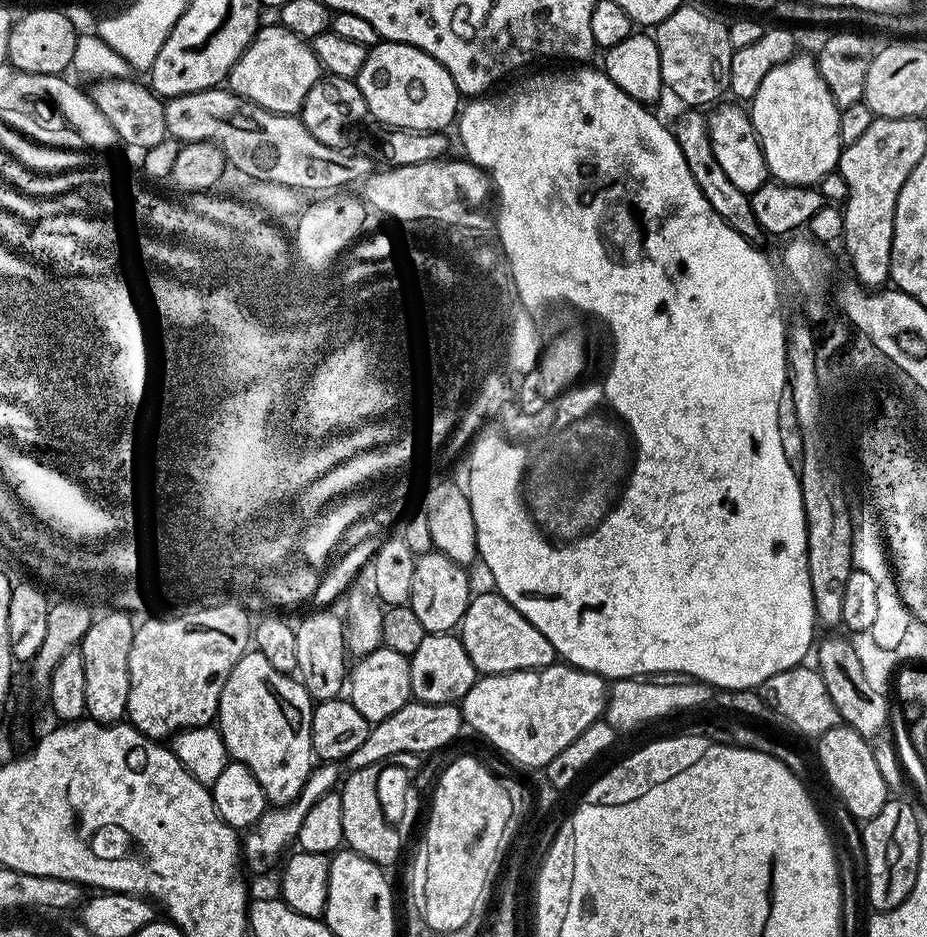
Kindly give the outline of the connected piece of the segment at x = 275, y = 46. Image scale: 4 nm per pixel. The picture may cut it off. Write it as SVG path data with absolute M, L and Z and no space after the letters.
M278 22L265 23L256 37L248 43L248 49L228 71L226 87L236 96L245 96L250 102L284 116L299 113L310 86L318 82L322 69L311 43L298 34L286 30Z

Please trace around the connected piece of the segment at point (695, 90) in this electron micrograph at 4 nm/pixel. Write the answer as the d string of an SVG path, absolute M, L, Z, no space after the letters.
M681 6L661 24L655 25L654 39L660 63L660 83L667 91L669 88L682 103L688 104L684 106L704 106L700 104L712 106L721 99L720 95L725 95L734 49L730 46L728 30L723 23L720 25L714 17L707 16L700 8Z

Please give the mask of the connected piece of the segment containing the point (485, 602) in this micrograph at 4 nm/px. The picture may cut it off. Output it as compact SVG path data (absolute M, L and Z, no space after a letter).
M492 590L482 593L481 596L473 595L469 599L468 608L458 625L458 635L477 673L486 676L501 676L507 672L531 672L537 668L546 668L557 659L554 646L550 646L547 638L516 607Z

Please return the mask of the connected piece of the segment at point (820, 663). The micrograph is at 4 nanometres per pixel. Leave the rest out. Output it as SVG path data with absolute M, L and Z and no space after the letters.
M828 634L824 641L817 643L814 648L815 667L820 673L822 682L826 682L826 690L830 690L830 698L834 698L834 706L838 706L838 714L841 721L847 727L852 728L860 736L865 738L876 738L881 735L880 732L888 724L888 696L885 693L879 693L869 687L869 682L865 679L865 671L862 670L860 659L857 652L851 646L851 642L847 635L832 636L836 634Z

